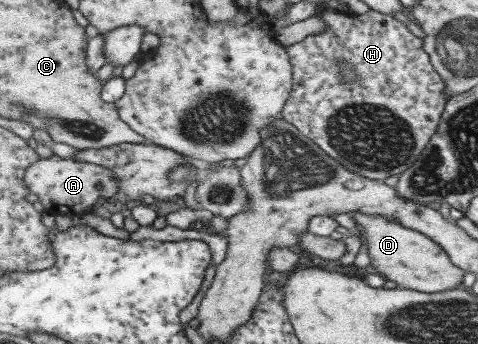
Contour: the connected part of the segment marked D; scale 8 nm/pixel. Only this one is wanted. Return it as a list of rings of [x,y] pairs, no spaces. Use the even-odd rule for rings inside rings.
[[[355,213],[352,219],[360,232],[359,240],[365,245],[370,259],[369,269],[385,280],[394,281],[397,287],[431,294],[440,290],[462,287],[462,271],[450,263],[446,252],[419,231],[402,227],[394,221],[386,221],[382,215]]]

